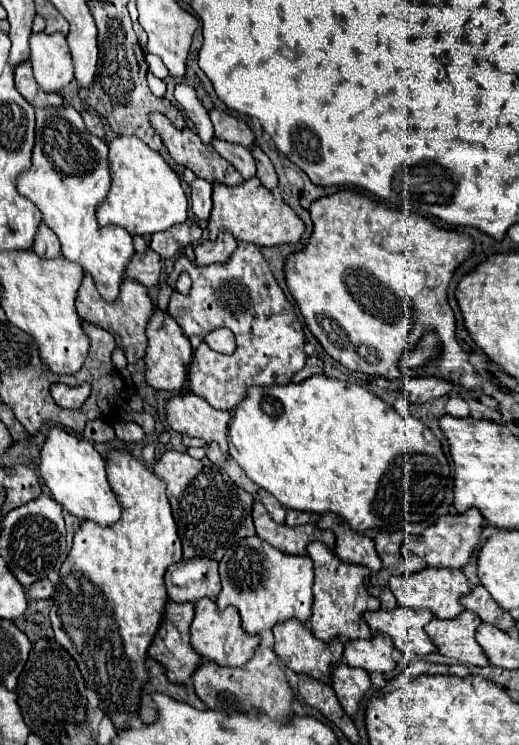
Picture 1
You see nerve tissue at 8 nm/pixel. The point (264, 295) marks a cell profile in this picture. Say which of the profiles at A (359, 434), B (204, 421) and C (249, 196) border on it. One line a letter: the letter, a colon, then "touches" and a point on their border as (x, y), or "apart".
A: touches (258, 385)
B: touches (206, 401)
C: touches (250, 242)

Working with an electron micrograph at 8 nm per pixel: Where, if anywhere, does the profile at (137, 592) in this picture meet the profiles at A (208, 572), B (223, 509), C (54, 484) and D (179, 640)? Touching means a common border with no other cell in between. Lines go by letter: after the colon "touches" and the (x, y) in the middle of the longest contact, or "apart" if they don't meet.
A: touches (164, 575)
B: touches (171, 509)
C: touches (116, 498)
D: touches (158, 626)

